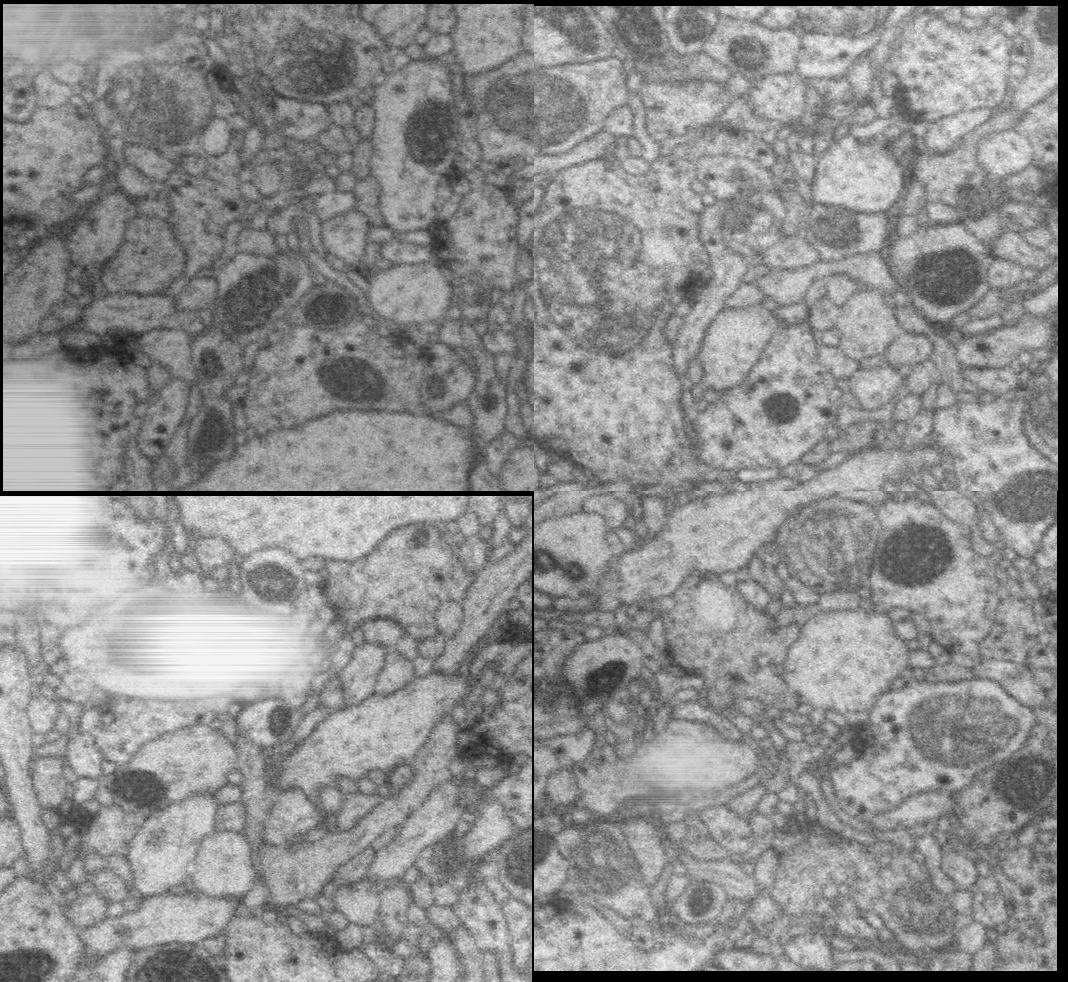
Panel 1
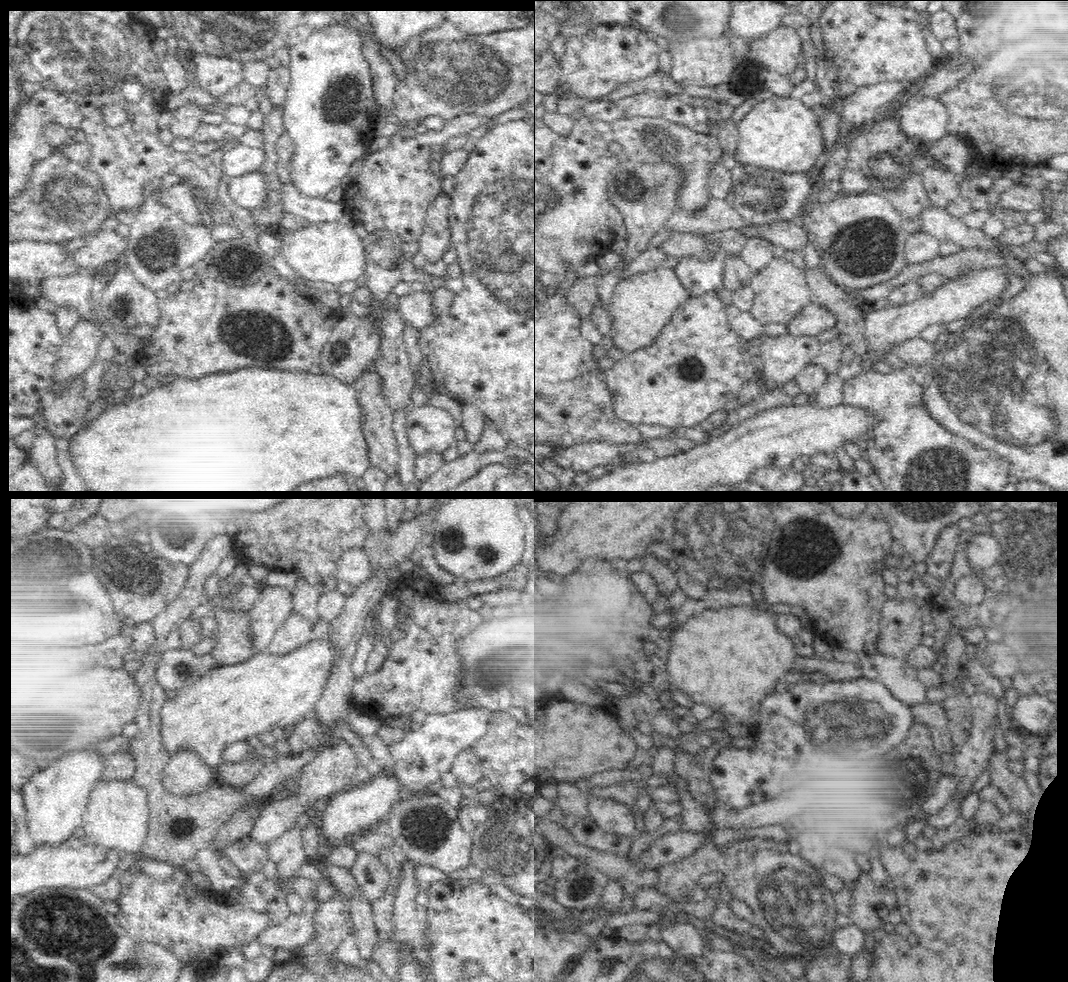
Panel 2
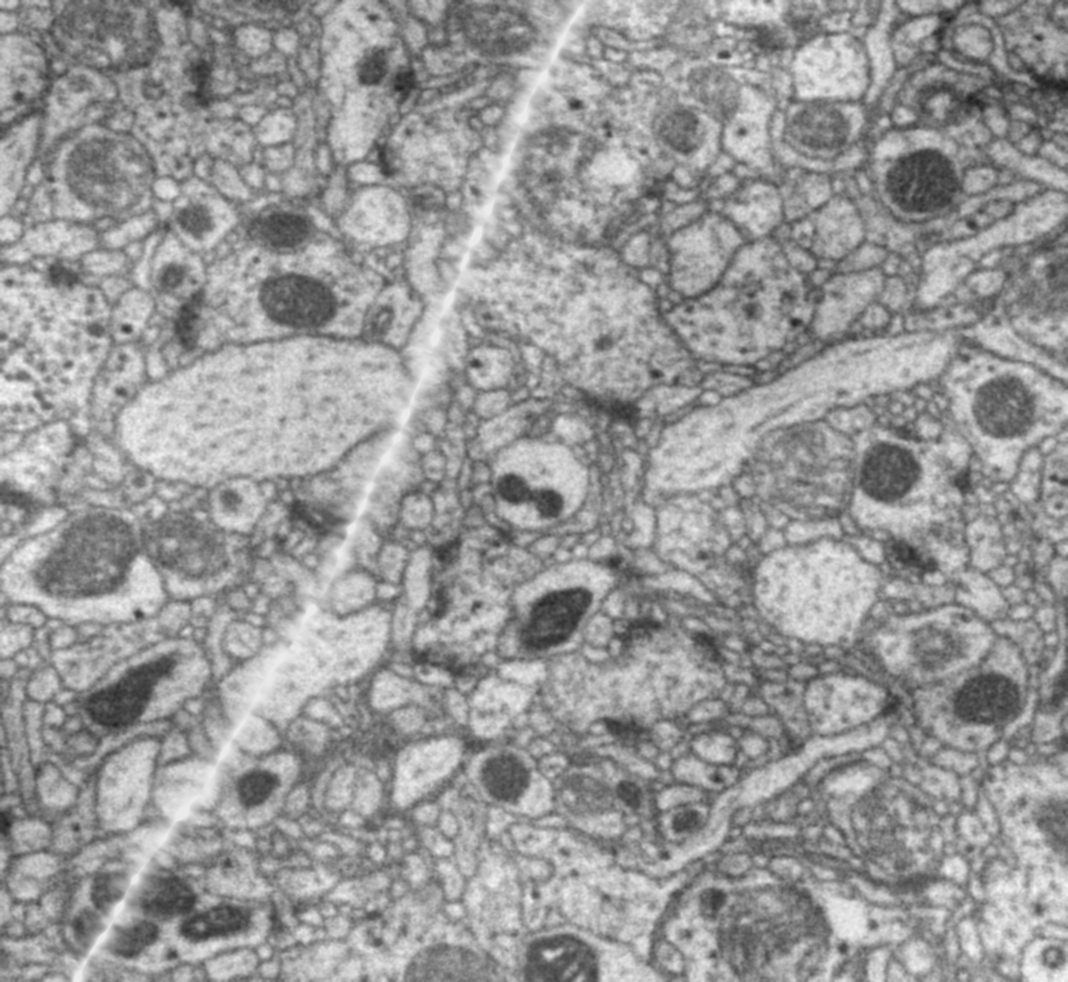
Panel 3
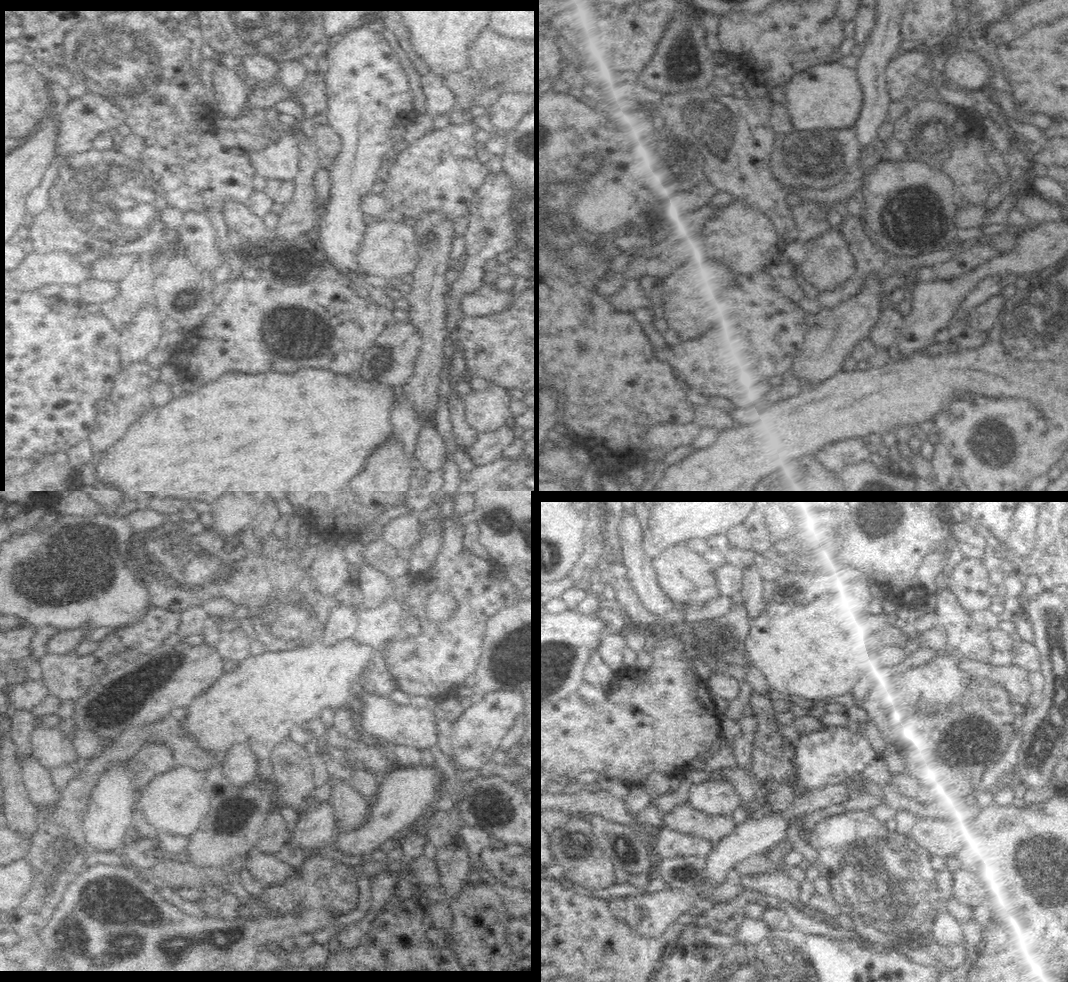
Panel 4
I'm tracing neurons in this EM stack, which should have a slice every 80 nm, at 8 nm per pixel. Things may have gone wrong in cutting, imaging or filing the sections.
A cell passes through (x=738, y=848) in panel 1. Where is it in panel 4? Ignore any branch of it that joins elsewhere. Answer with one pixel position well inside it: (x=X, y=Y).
(x=719, y=797)

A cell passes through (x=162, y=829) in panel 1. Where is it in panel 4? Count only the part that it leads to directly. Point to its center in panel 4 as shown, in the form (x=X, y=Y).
(x=108, y=817)

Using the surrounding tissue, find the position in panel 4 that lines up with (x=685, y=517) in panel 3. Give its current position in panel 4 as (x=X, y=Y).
(x=682, y=568)

